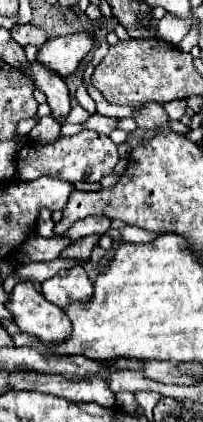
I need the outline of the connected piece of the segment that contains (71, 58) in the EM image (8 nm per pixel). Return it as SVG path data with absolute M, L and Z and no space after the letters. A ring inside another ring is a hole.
M84 28L76 34L50 38L38 52L38 62L56 70L60 76L68 76L80 66L80 62L86 58L92 46L94 32L90 28Z

